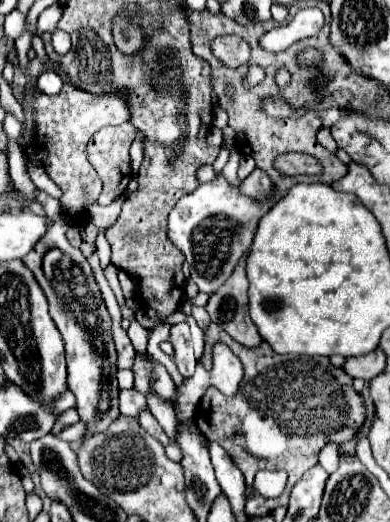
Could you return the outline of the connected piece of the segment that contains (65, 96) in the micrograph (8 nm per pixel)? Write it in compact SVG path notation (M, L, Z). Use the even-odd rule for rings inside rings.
M65 84L61 94L45 96L35 94L31 104L35 112L35 146L47 152L45 172L61 188L63 196L59 198L63 212L73 216L75 222L85 224L89 206L97 204L101 194L101 180L91 168L85 156L85 146L89 138L103 126L119 126L129 120L129 106L123 94L89 94L81 92L75 86Z

